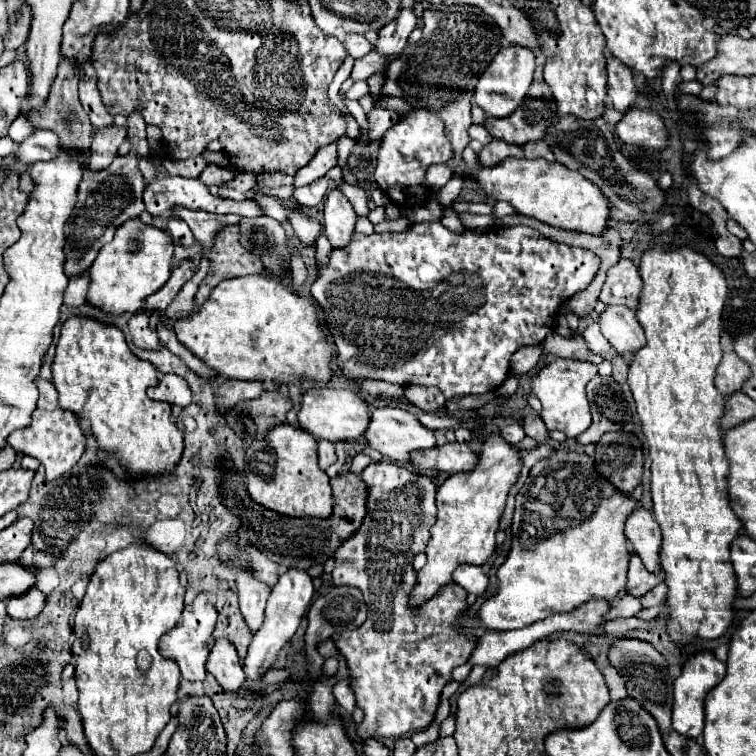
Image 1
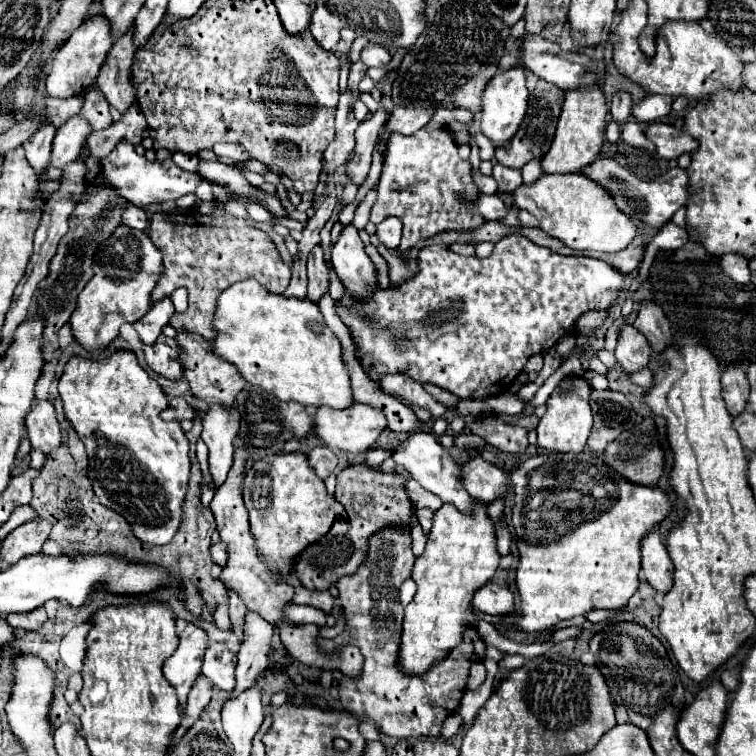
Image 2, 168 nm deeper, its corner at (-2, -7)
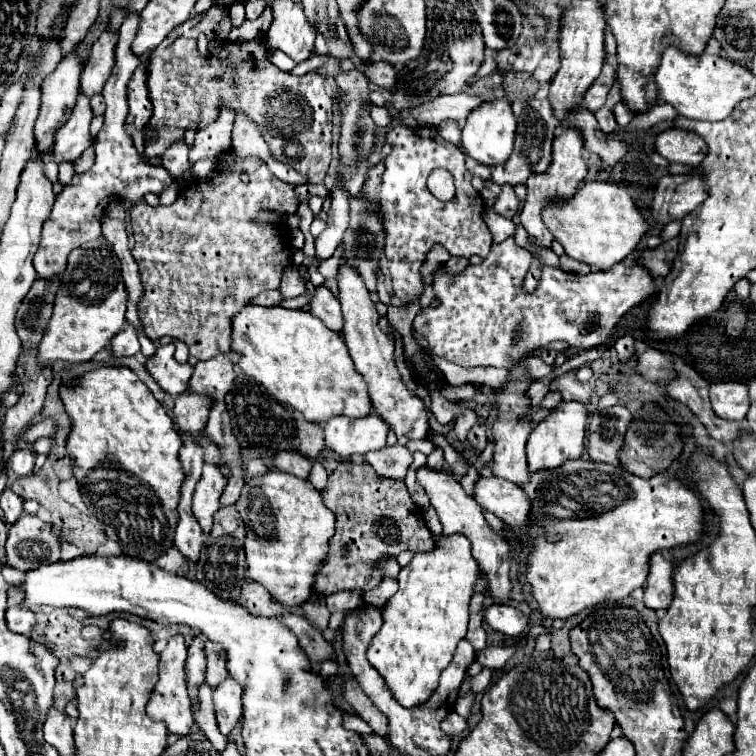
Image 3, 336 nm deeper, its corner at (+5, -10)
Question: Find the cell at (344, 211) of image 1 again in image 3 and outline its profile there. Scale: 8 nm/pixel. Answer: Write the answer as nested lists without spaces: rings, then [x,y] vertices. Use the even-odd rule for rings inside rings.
[[[342,264],[338,270],[338,286],[340,286],[340,304],[344,314],[344,342],[348,346],[354,368],[364,376],[366,384],[370,386],[374,412],[394,430],[402,446],[406,446],[410,440],[424,440],[430,432],[428,412],[424,410],[422,400],[402,382],[402,376],[394,360],[394,336],[378,326],[380,316],[376,312],[374,302],[370,300],[370,294],[362,278],[358,276],[356,270],[350,270],[350,266]]]

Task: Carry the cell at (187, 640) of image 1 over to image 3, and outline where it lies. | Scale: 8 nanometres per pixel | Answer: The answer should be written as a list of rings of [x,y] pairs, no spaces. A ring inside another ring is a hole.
[[[174,636],[168,640],[166,648],[160,654],[160,680],[158,686],[148,702],[148,716],[156,722],[164,722],[170,734],[176,736],[186,736],[194,724],[192,718],[192,710],[190,710],[190,696],[186,690],[186,672],[184,672],[184,664],[186,664],[186,642],[182,636]]]

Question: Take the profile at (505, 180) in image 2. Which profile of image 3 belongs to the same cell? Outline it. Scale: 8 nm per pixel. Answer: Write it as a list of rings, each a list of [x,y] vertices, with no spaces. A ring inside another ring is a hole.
[[[502,186],[502,192],[500,192],[500,196],[494,204],[494,212],[512,220],[518,212],[518,206],[520,206],[520,200],[518,200],[514,188],[512,186]]]

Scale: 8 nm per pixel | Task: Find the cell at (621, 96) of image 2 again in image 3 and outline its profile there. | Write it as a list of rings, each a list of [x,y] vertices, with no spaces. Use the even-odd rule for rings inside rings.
[[[600,108],[598,112],[594,112],[594,116],[596,116],[596,120],[598,120],[598,124],[600,124],[600,130],[602,130],[604,134],[612,134],[612,132],[618,130],[618,124],[616,124],[616,120],[614,120],[612,110]]]

